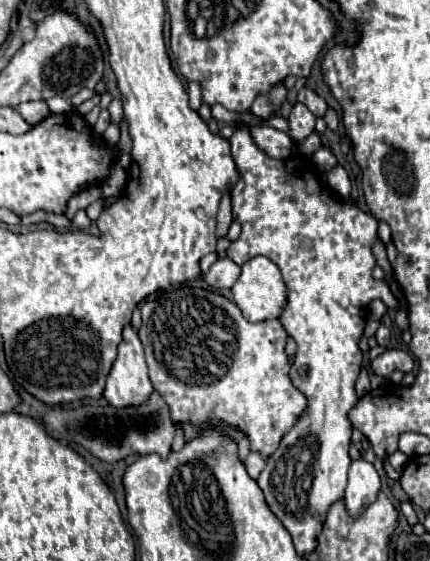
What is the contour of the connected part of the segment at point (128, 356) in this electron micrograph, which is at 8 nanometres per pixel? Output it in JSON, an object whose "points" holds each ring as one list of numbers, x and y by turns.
{"points":[[128,325,124,329,124,339,118,345,118,357,108,375,104,397,112,407,130,407,148,401,152,391,154,387,148,377,142,343]]}

